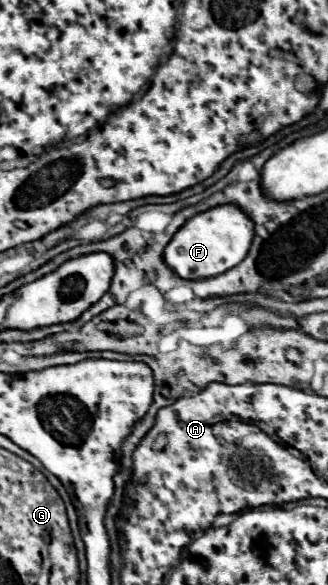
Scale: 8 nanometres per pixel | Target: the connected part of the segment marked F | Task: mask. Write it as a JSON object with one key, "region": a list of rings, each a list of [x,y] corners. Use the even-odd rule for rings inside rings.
{"region":[[[232,204],[216,206],[212,210],[196,214],[174,234],[174,238],[164,250],[164,262],[166,266],[170,266],[170,270],[174,270],[174,274],[186,280],[214,278],[234,268],[246,258],[252,238],[254,224],[240,208]]]}

